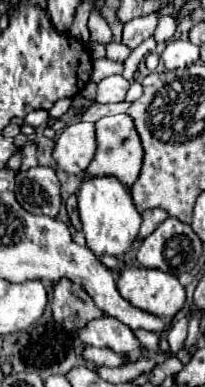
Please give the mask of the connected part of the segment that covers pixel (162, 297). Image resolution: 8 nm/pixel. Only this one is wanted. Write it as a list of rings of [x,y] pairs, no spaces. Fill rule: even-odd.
[[[127,267],[123,269],[117,281],[119,293],[135,307],[153,313],[157,317],[175,317],[185,305],[185,287],[179,283],[175,275],[163,273],[159,269],[145,269],[145,267]]]

